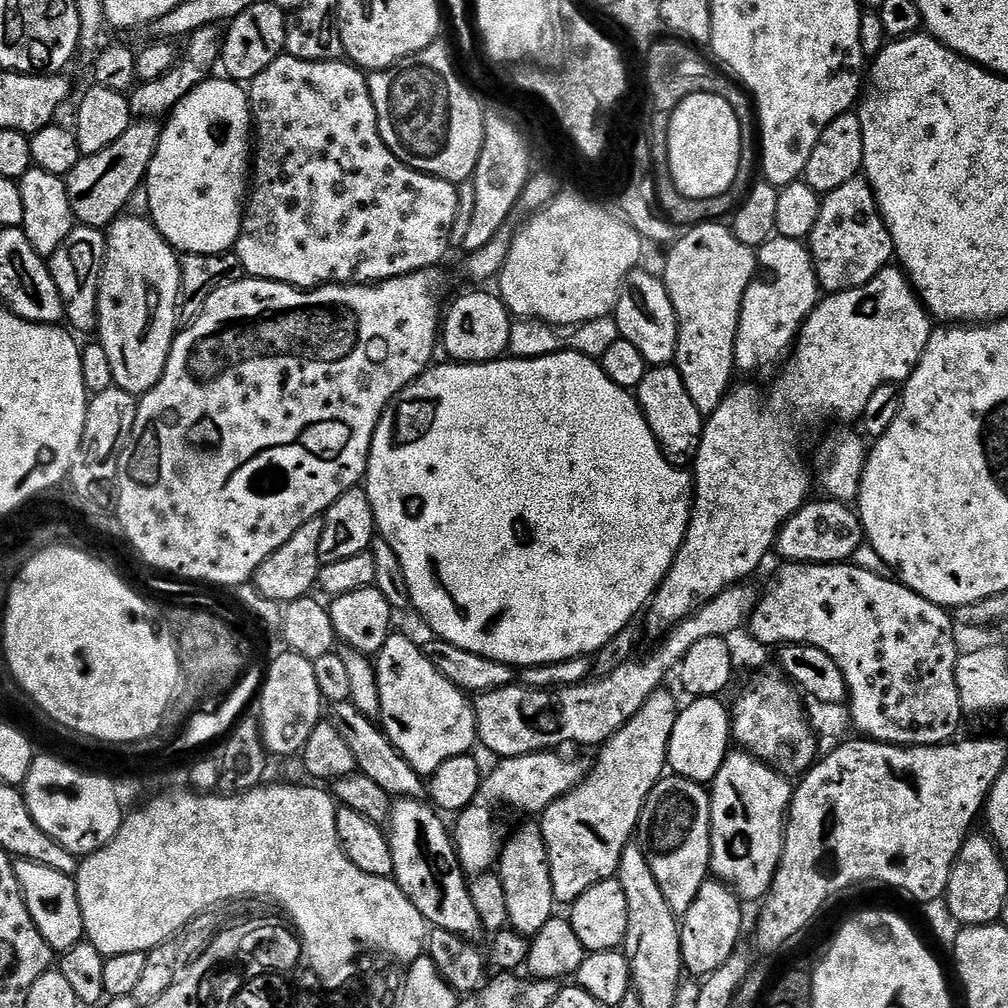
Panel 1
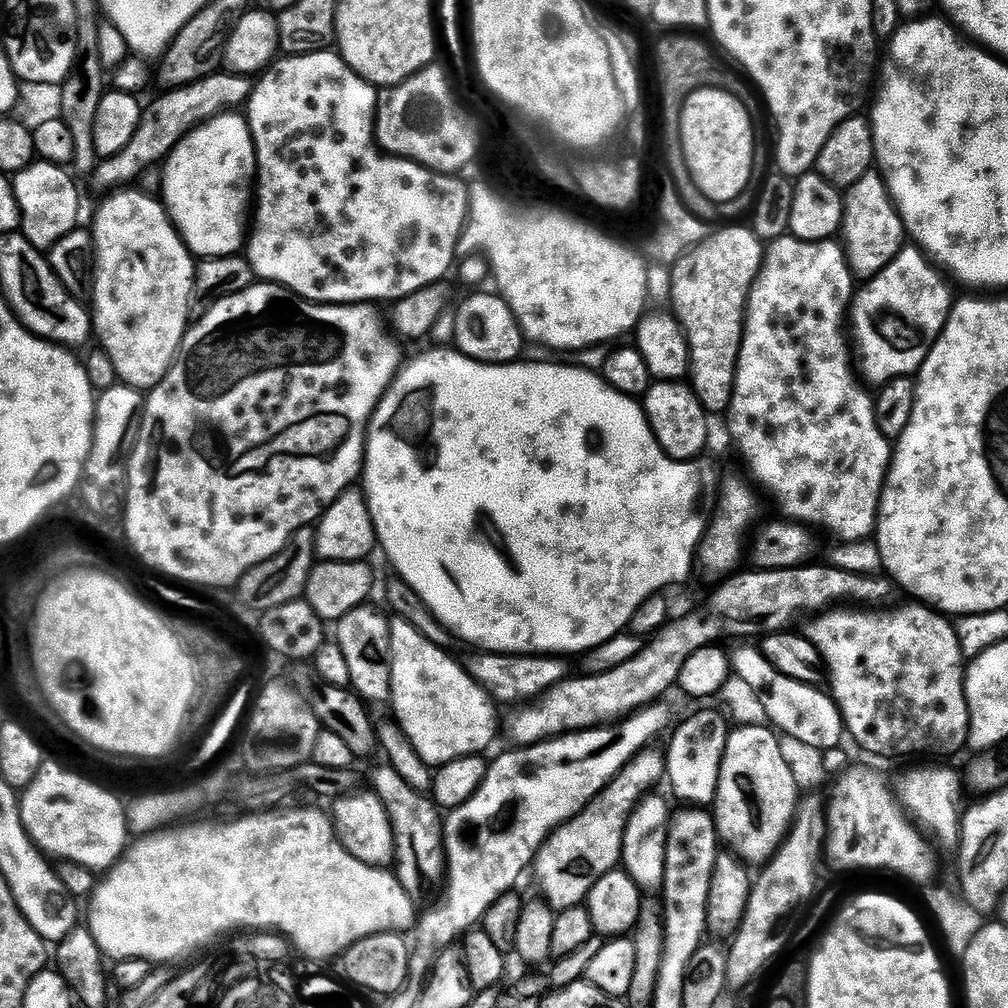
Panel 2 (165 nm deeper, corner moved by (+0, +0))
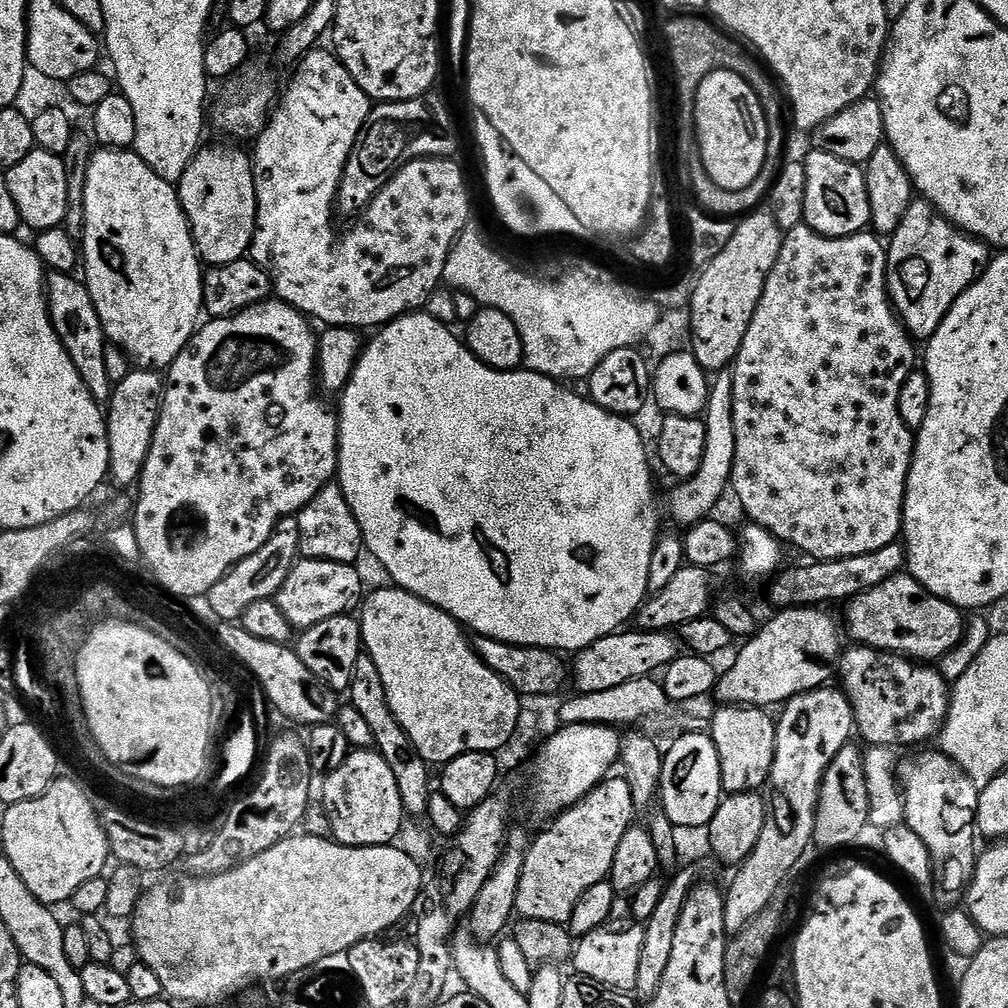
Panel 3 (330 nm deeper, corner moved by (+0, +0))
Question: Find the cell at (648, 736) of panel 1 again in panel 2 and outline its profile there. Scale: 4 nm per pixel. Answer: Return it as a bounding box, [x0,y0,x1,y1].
[534,746,666,910]

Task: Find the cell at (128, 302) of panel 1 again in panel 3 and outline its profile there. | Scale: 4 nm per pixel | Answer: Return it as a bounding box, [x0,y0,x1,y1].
[82,150,204,370]

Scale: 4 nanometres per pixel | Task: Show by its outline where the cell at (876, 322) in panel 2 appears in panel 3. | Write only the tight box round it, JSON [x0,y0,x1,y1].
[886,198,990,342]

